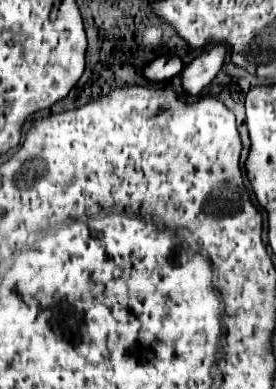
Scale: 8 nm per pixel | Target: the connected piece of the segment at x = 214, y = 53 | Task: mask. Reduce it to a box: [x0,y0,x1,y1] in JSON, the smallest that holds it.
[182,46,226,96]

